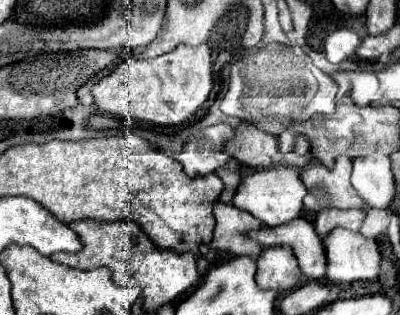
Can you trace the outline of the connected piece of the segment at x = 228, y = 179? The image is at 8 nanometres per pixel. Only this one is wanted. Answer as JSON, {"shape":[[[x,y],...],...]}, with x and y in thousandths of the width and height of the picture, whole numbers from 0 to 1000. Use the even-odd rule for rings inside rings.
{"shape":[[[578,505],[568,524],[548,530],[538,549],[548,556],[548,568],[563,587],[558,606],[553,606],[548,638],[563,644],[563,651],[583,651],[583,619],[588,619],[598,581],[603,581],[603,524],[588,505]]]}

